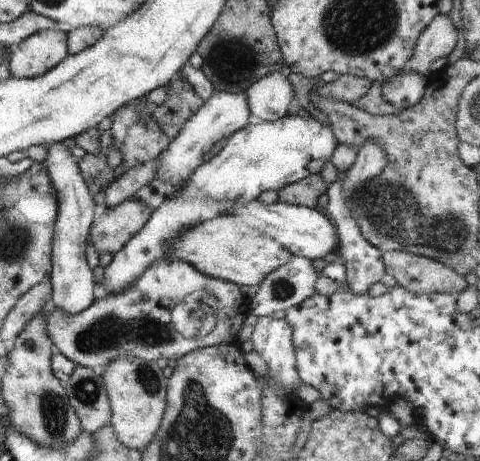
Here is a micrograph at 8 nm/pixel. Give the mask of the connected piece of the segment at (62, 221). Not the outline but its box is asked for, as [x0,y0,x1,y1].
[47,142,96,313]

